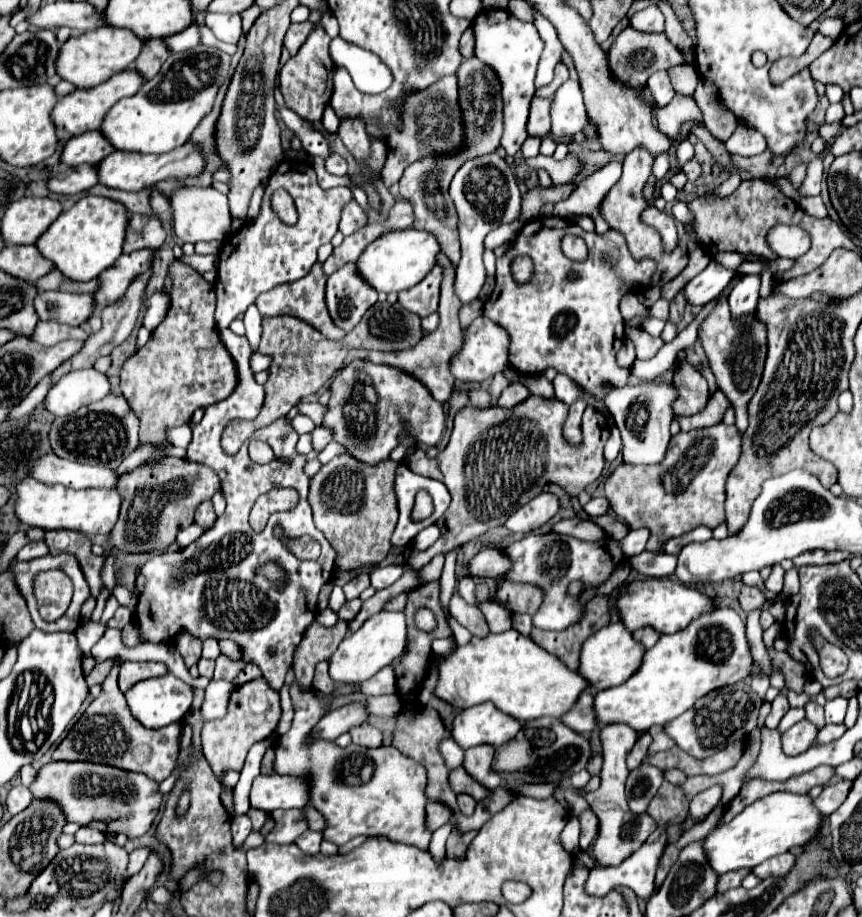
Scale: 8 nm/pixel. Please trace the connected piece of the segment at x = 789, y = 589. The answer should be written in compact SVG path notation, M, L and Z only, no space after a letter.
M796 567L790 569L786 573L786 579L784 579L784 589L782 589L786 595L796 595L800 591L800 583L798 583L798 573L796 573Z

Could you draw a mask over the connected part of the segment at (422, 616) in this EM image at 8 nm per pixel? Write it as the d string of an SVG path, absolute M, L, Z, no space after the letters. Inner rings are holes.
M420 609L416 613L416 627L418 629L426 629L426 631L432 631L436 627L436 619L434 619L434 613L428 611L428 609Z

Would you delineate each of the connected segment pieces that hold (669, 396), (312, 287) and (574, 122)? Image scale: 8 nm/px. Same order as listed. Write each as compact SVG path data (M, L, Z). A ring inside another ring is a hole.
M626 385L626 387L606 387L604 403L620 429L622 435L622 457L630 465L658 465L666 455L670 441L670 423L672 423L672 401L676 397L676 387L668 385Z
M318 261L310 273L294 283L286 283L282 287L274 287L274 291L262 293L256 299L256 307L260 309L262 315L292 315L298 317L306 323L310 323L314 329L318 329L324 337L328 339L339 340L345 336L345 332L340 327L334 327L334 321L330 319L328 311L326 311L326 303L324 303L324 287L326 287L326 275L322 271L322 263Z
M568 79L558 91L552 105L552 135L556 139L564 135L580 133L588 125L588 113L582 99L582 87L576 79Z

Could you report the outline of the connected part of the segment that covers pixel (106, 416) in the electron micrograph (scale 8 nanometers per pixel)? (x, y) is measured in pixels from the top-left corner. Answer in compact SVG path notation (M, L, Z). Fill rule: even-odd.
M110 393L98 403L82 407L74 415L58 417L52 423L50 443L58 457L90 463L90 465L104 465L116 469L124 457L128 457L138 447L138 417L134 415L132 407L126 403L122 395Z

